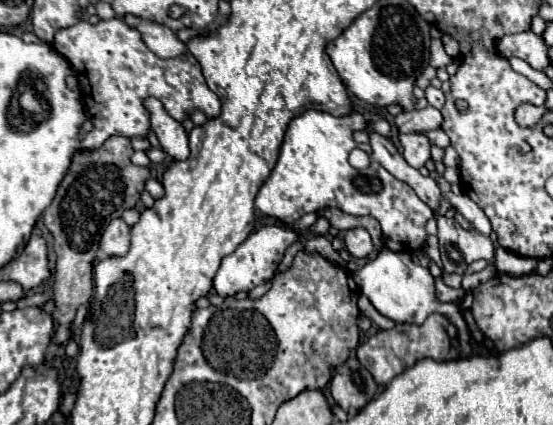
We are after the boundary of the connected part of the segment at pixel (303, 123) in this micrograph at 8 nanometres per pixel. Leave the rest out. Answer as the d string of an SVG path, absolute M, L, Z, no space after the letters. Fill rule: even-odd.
M306 110L296 116L288 124L280 158L256 196L256 208L286 224L300 220L302 212L322 208L338 208L352 216L374 216L382 226L388 248L410 254L418 252L426 244L426 222L432 218L432 210L408 184L394 178L378 162L372 160L368 168L354 170L348 162L348 154L354 148L372 154L372 148L370 144L354 142L350 128L364 126L358 126L352 118L334 118L322 110Z

